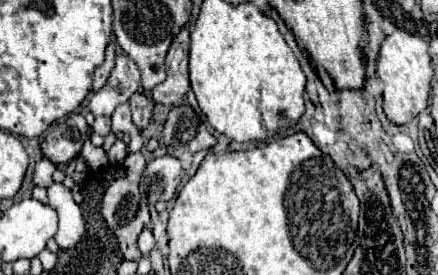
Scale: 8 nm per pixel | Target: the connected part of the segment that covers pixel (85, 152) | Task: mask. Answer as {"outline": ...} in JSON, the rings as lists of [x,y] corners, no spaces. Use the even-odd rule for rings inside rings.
{"outline":[[[88,127],[88,135],[84,140],[81,154],[87,160],[92,170],[100,170],[109,164],[107,153],[103,149],[99,149],[91,144],[89,139],[90,134],[93,132],[91,127]]]}

